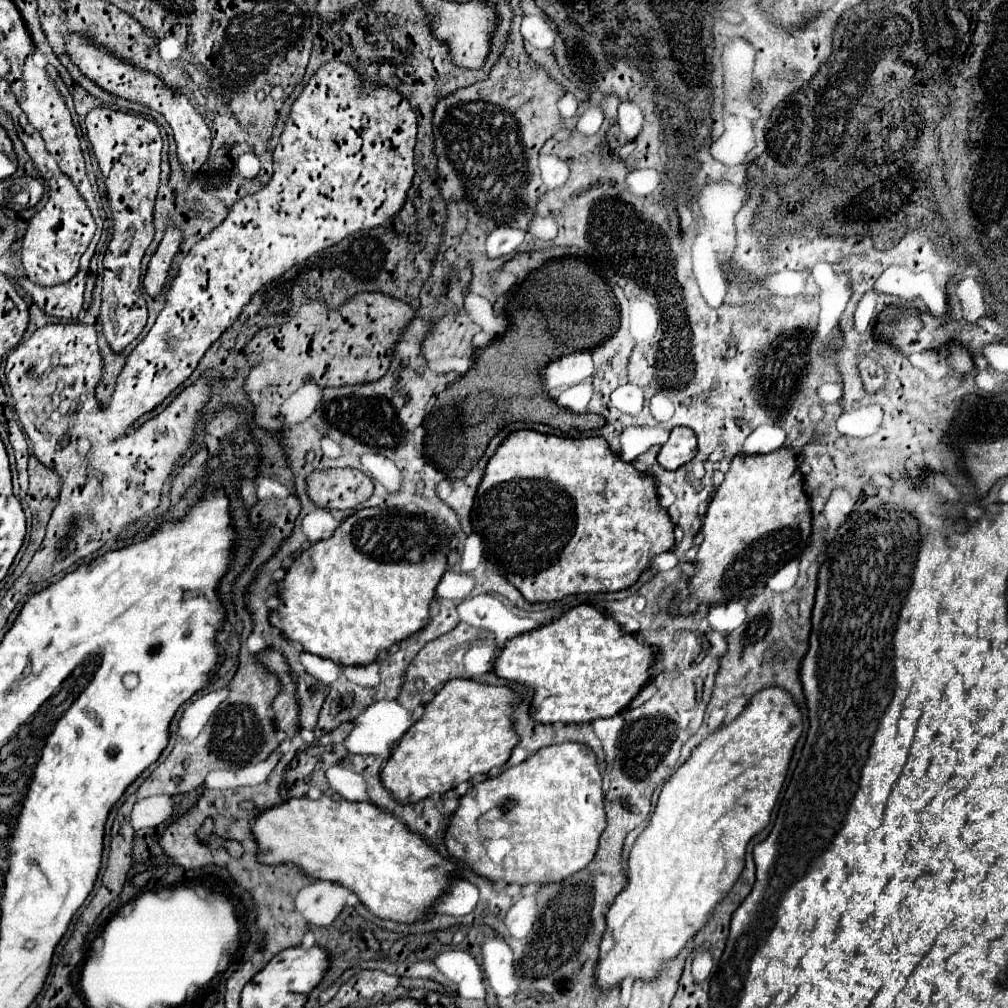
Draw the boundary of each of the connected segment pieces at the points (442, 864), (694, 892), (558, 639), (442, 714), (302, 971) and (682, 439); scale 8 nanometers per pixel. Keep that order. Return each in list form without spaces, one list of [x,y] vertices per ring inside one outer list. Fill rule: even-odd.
[[[324,793],[320,799],[294,797],[262,811],[254,819],[252,835],[258,845],[260,863],[290,863],[312,879],[340,883],[354,895],[358,895],[362,905],[374,915],[382,919],[394,919],[398,923],[414,923],[416,919],[426,915],[432,903],[442,895],[450,875],[454,873],[454,865],[450,861],[440,857],[432,845],[428,845],[420,835],[412,833],[394,815],[382,813],[368,801],[352,803],[340,795],[330,793]]]
[[[770,687],[756,693],[734,721],[708,735],[692,751],[688,761],[666,781],[648,827],[640,833],[630,851],[628,883],[606,913],[606,931],[594,969],[596,989],[610,991],[620,987],[628,977],[644,983],[658,979],[662,967],[672,963],[702,931],[714,907],[740,877],[748,841],[768,825],[800,735],[802,715],[794,699],[784,689]]]
[[[578,605],[556,621],[508,639],[494,659],[494,673],[532,691],[530,715],[536,723],[588,723],[620,713],[648,681],[652,647],[638,643],[592,605]]]
[[[452,679],[442,685],[442,689],[434,695],[432,701],[424,705],[422,717],[402,735],[398,745],[392,749],[390,759],[380,771],[382,785],[392,793],[392,797],[400,803],[416,803],[420,799],[430,797],[432,793],[446,793],[462,781],[470,781],[474,775],[488,775],[490,769],[502,767],[514,745],[518,743],[518,735],[512,729],[510,711],[514,705],[514,691],[502,685],[484,685],[470,679]]]
[[[290,947],[272,957],[250,981],[256,985],[284,983],[292,993],[310,993],[328,969],[328,955],[322,947]]]
[[[674,427],[670,431],[670,439],[662,445],[658,453],[658,463],[668,469],[676,471],[696,455],[696,435],[688,427]]]

